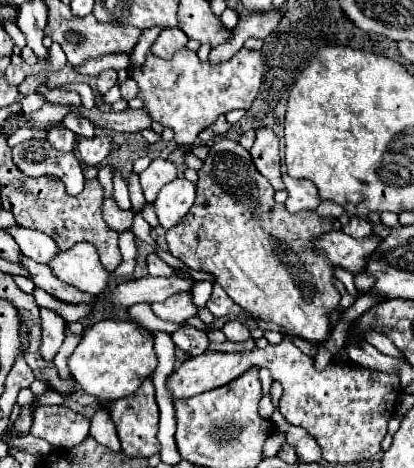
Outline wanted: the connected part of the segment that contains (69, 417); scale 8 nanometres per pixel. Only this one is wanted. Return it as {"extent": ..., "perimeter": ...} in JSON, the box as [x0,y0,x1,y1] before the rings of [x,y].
{"extent":[30,405,90,449],"perimeter":[[[56,405],[56,407],[34,407],[34,425],[30,429],[30,433],[34,437],[46,439],[54,449],[70,449],[72,445],[80,445],[90,431],[90,421],[84,419],[82,415],[70,411],[64,405]]]}

